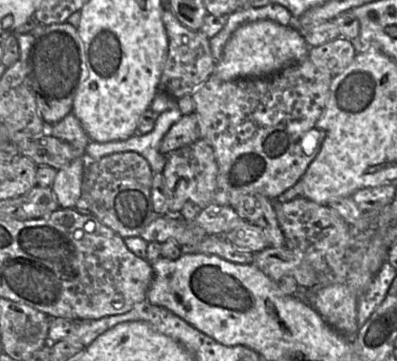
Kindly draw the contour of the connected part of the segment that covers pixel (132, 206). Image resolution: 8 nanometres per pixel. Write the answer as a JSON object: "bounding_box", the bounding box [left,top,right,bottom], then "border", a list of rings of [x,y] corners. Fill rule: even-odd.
{"bounding_box":[81,153,157,238],"border":[[[113,153],[88,161],[81,197],[88,202],[91,214],[121,238],[140,237],[157,216],[151,201],[152,177],[149,163],[138,153]]]}

